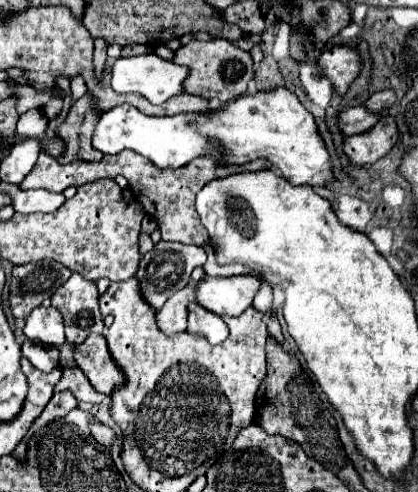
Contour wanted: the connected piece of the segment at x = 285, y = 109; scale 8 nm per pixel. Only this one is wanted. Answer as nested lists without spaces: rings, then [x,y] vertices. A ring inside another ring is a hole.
[[[287,89],[241,95],[209,115],[181,113],[173,117],[149,117],[125,103],[101,115],[93,133],[93,147],[101,153],[133,149],[157,167],[181,167],[209,153],[231,155],[229,163],[239,165],[255,157],[265,157],[291,185],[325,187],[337,181],[331,155],[313,115],[299,103],[297,95]],[[209,139],[217,139],[217,145],[211,145]]]

